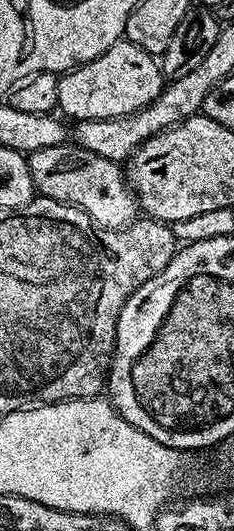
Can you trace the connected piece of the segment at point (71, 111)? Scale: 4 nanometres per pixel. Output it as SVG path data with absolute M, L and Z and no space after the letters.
M120 40L96 56L96 60L75 66L59 77L58 110L67 119L79 122L120 118L152 104L161 96L163 89L159 59L136 44Z

